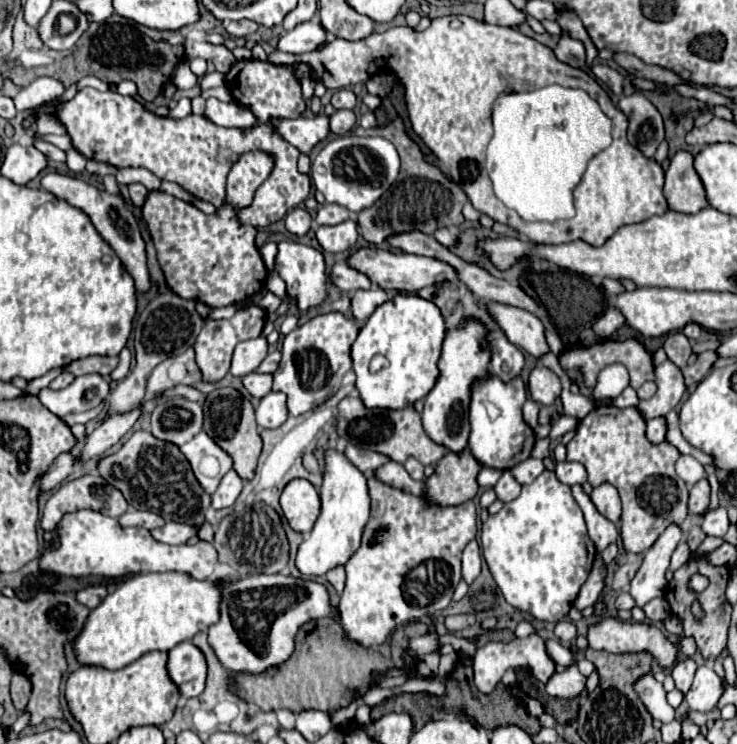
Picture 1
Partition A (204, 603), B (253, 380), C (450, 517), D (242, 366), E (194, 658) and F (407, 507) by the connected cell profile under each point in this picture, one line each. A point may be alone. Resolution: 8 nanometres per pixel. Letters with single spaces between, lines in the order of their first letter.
A
B
C F
D
E

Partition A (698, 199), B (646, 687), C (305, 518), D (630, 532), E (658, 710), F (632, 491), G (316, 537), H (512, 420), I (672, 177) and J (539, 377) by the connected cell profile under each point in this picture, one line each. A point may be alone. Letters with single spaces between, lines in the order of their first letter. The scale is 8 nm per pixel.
A I
B E
C
D F
G
H
J

